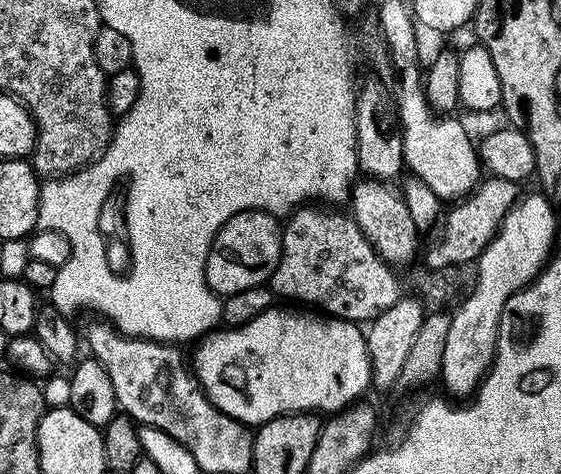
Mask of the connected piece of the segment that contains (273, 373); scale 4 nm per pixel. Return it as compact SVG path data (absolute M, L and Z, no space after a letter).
M273 308L262 312L262 316L254 316L250 324L217 328L199 339L195 347L196 355L190 358L204 395L219 410L226 412L226 416L249 428L259 428L264 422L283 414L319 412L331 416L361 401L365 397L364 393L372 386L371 360L367 352L365 331L357 323L325 316L320 312L309 312L304 308L288 309L292 310Z

